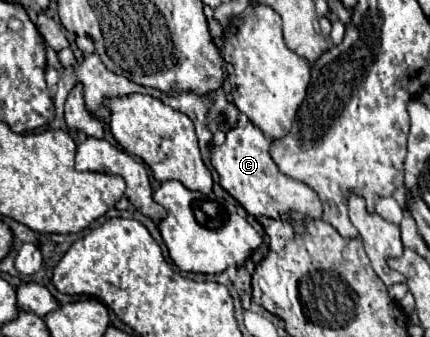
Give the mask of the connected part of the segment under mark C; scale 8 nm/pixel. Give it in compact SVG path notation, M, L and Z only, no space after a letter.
M239 126L227 130L225 142L221 146L209 144L211 164L219 174L219 184L255 218L285 218L289 212L301 212L307 218L321 218L321 200L303 182L297 182L279 172L277 164L269 156L271 140L255 126Z

